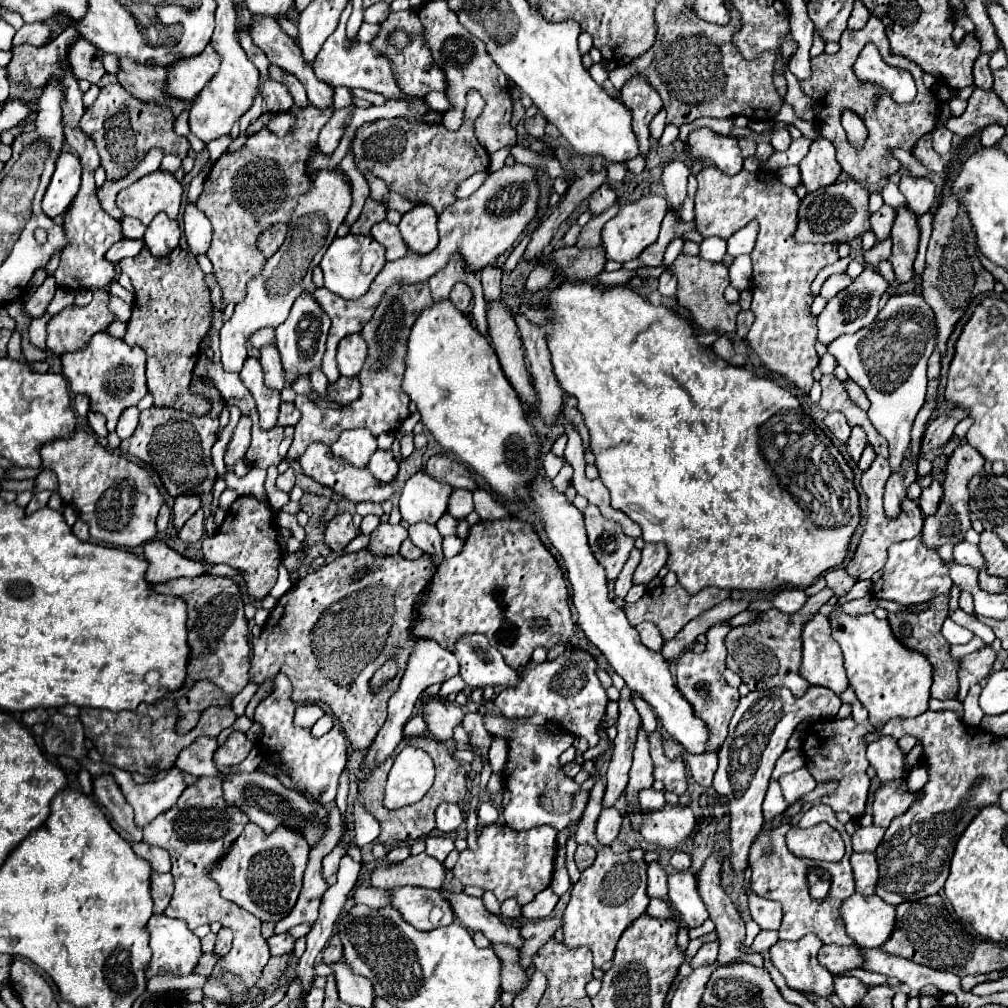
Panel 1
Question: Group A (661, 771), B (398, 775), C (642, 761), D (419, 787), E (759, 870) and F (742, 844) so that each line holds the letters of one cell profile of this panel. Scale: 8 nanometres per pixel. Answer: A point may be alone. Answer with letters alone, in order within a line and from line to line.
A
B D
C
E
F

